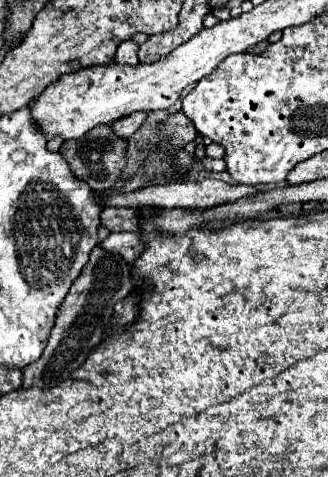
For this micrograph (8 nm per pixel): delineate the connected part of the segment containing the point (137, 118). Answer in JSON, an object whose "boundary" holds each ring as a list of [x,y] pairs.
{"boundary":[[[131,113],[131,115],[115,121],[111,127],[113,127],[115,135],[121,135],[123,139],[127,139],[127,137],[131,137],[141,127],[145,117],[147,117],[147,113]]]}

